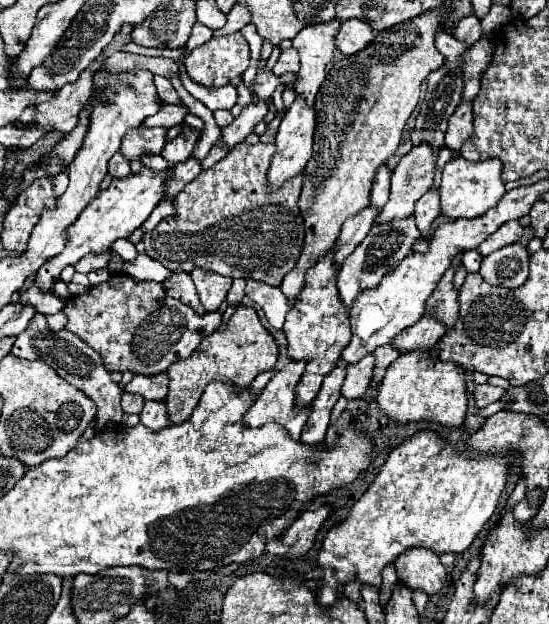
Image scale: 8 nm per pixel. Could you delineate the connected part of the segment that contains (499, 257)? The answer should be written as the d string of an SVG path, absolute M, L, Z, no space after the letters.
M505 247L483 257L479 273L487 283L495 283L507 289L521 287L527 281L529 253L525 247Z

